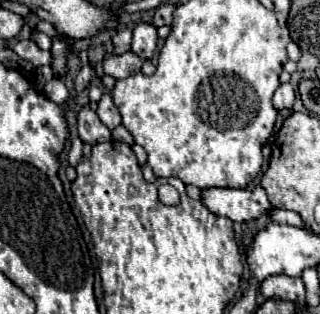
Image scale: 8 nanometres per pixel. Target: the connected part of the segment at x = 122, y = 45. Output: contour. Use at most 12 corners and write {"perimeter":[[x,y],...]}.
{"perimeter":[[118,30],[112,38],[114,54],[130,50],[132,30]]}

